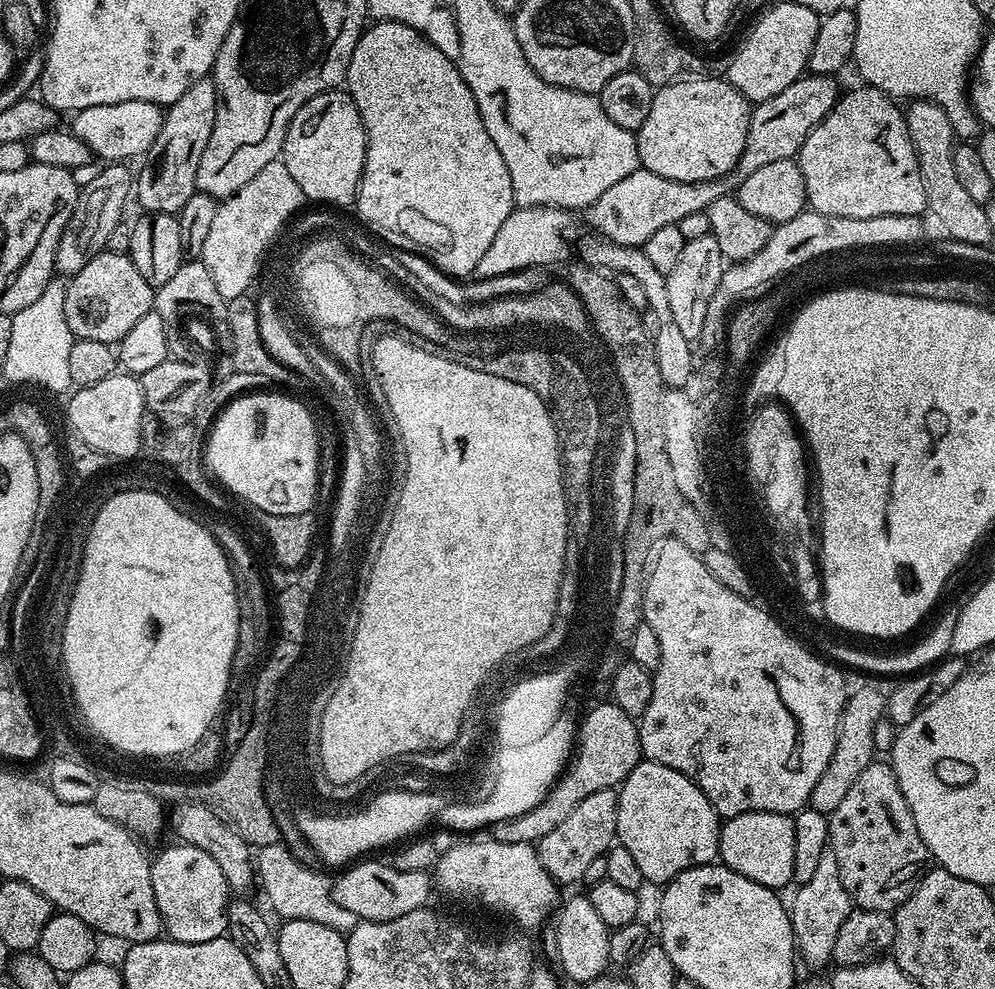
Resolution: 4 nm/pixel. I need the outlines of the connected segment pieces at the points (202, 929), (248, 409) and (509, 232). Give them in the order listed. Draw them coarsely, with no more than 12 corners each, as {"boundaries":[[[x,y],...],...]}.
{"boundaries":[[[175,842],[151,861],[167,939],[228,931],[230,889],[206,850]],[[280,390],[241,394],[207,434],[216,472],[294,515],[312,426]],[[517,207],[475,275],[556,264],[568,248],[562,208]]]}

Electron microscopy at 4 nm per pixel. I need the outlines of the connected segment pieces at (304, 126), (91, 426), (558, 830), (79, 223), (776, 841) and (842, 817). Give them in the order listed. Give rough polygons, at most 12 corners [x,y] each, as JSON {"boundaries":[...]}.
{"boundaries":[[[347,91],[310,98],[282,159],[305,201],[355,205],[367,145]],[[114,374],[81,388],[73,424],[117,455],[138,451],[140,381]],[[617,789],[598,790],[536,849],[557,885],[616,840]],[[108,162],[83,189],[58,242],[71,278],[108,247],[134,192],[134,172]],[[729,816],[719,859],[773,890],[793,883],[794,819]],[[891,763],[828,816],[857,909],[892,914],[930,857]]]}

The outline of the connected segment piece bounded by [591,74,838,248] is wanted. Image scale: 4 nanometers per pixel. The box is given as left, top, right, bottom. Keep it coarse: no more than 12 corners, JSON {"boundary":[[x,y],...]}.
{"boundary":[[805,74],[751,109],[735,172],[678,182],[639,167],[592,212],[597,233],[638,248],[707,212],[758,166],[791,160],[836,105]]}

